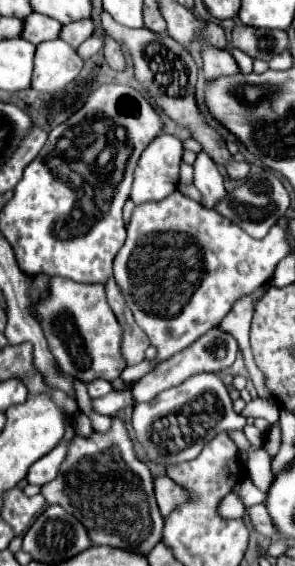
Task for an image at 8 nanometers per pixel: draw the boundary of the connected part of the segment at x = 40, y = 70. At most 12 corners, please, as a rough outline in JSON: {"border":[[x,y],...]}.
{"border":[[55,38],[37,44],[31,88],[63,90],[83,68]]}

